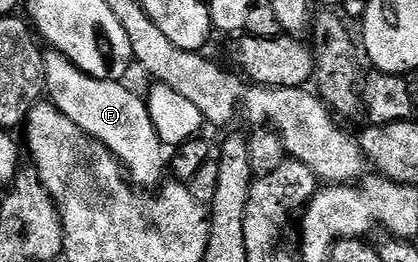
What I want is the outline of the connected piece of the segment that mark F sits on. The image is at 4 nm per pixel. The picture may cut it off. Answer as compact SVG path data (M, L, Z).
M44 52L43 66L47 76L45 93L51 104L73 119L81 131L100 141L119 160L126 176L136 186L158 186L164 180L169 153L153 127L147 102L142 96L138 97L133 90L126 89L126 84L90 77L88 73L81 72L64 53Z

